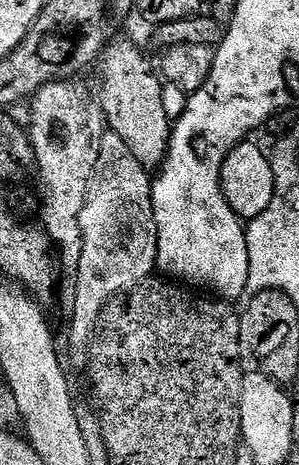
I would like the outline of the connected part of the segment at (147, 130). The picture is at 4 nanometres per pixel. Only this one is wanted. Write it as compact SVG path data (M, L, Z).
M128 39L120 45L111 45L95 62L93 70L103 73L103 105L107 105L104 115L106 128L122 140L129 151L147 171L155 171L162 166L167 156L167 144L171 141L172 118L167 118L167 105L163 102L164 82L151 70L147 53Z

